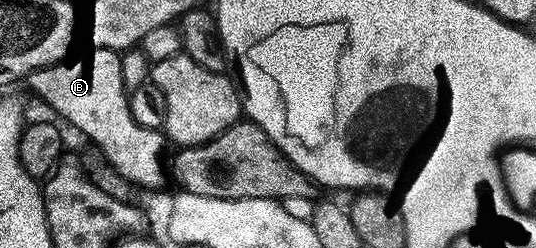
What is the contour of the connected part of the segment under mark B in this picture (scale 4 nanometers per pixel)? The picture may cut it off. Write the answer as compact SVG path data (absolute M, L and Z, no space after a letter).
M90 49L87 57L75 56L57 65L48 65L44 69L37 69L30 74L28 84L30 89L50 109L55 109L74 129L79 129L94 145L102 148L102 153L116 165L126 177L131 177L140 185L147 185L150 189L158 189L165 183L162 174L162 160L166 157L168 141L157 129L140 127L136 119L132 119L130 98L127 86L122 86L122 61L117 52L112 49Z

